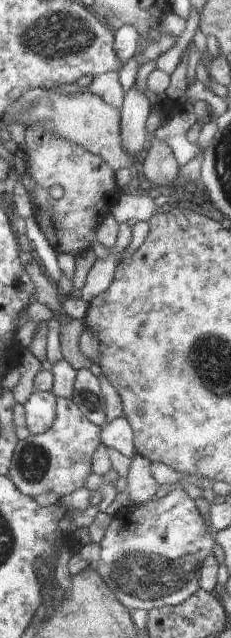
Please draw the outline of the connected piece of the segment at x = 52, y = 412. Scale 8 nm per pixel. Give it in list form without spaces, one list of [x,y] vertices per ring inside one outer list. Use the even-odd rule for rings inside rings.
[[[35,392],[23,406],[26,424],[31,434],[42,434],[51,429],[56,420],[56,401],[52,392]]]

